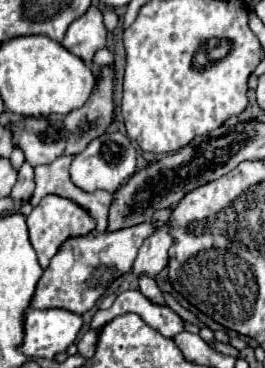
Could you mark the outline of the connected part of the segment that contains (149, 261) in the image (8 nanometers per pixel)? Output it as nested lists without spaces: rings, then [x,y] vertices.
[[[160,210],[156,212],[156,220],[154,224],[158,226],[158,230],[144,240],[142,248],[138,250],[138,256],[134,260],[132,272],[140,278],[140,276],[156,276],[166,264],[168,264],[168,248],[172,246],[172,236],[168,234],[166,222],[168,222],[170,210]]]

